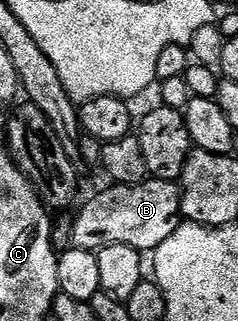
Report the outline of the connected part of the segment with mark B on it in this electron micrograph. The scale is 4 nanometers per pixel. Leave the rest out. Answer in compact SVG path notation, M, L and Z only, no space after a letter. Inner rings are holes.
M152 178L136 186L109 187L94 195L73 220L71 245L75 249L95 251L98 244L117 242L141 252L152 252L181 226L180 188L176 182Z

